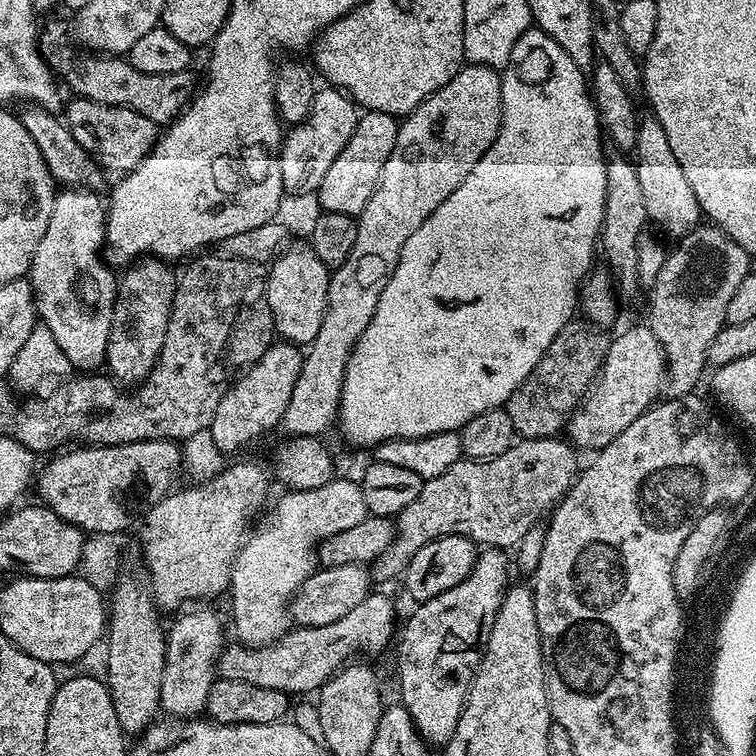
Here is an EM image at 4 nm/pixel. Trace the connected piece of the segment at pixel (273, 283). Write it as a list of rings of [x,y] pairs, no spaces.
[[[310,246],[289,247],[272,261],[266,272],[268,278],[268,305],[273,316],[275,335],[281,341],[297,346],[307,346],[322,326],[324,311],[328,305],[330,269],[314,254]]]

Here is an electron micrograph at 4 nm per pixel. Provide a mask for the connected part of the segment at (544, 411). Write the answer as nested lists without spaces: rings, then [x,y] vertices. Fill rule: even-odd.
[[[583,318],[569,320],[562,330],[558,330],[558,338],[550,342],[546,354],[538,358],[538,366],[526,374],[526,378],[510,394],[506,410],[510,414],[510,422],[514,422],[514,430],[517,437],[526,440],[537,440],[538,438],[556,438],[568,427],[568,419],[575,414],[577,408],[584,403],[584,397],[588,395],[593,384],[600,375],[600,367],[604,365],[604,359],[608,353],[610,336],[607,336],[605,329],[598,324],[592,324]]]

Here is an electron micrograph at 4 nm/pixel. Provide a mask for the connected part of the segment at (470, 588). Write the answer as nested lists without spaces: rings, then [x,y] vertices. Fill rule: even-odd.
[[[485,547],[483,551],[477,555],[476,565],[470,570],[470,574],[466,579],[462,582],[458,582],[458,586],[454,586],[454,590],[446,590],[446,594],[438,594],[438,598],[430,598],[429,600],[423,601],[423,603],[417,607],[420,609],[418,609],[404,624],[404,637],[400,640],[400,657],[394,660],[394,667],[398,673],[398,696],[403,703],[404,709],[410,714],[410,718],[414,722],[414,726],[417,732],[419,732],[421,739],[429,745],[435,746],[435,744],[437,744],[437,746],[443,746],[447,744],[448,739],[456,733],[458,718],[464,709],[464,703],[468,697],[468,691],[472,685],[476,667],[480,664],[481,649],[483,649],[485,642],[488,641],[488,635],[494,626],[494,618],[502,606],[504,591],[510,586],[510,579],[508,580],[508,564],[510,568],[510,556],[505,549]]]

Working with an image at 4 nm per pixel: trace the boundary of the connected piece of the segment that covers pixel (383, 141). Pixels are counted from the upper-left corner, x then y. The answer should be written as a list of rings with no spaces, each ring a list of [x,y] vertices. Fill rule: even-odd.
[[[365,111],[361,115],[350,142],[346,142],[342,154],[334,158],[326,178],[322,178],[318,199],[321,204],[319,207],[323,211],[359,217],[366,202],[370,202],[370,194],[374,194],[378,186],[378,174],[382,174],[382,166],[386,166],[386,158],[390,158],[390,150],[394,150],[399,129],[397,117],[385,112]]]

